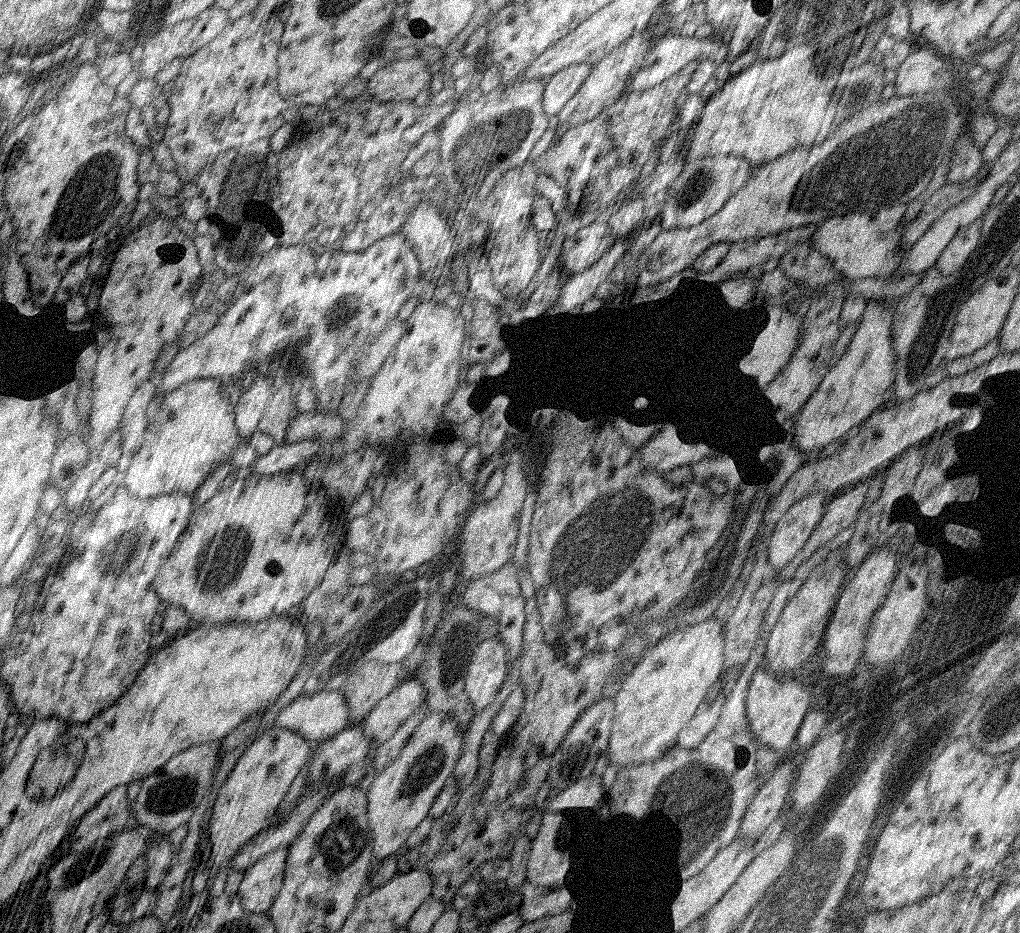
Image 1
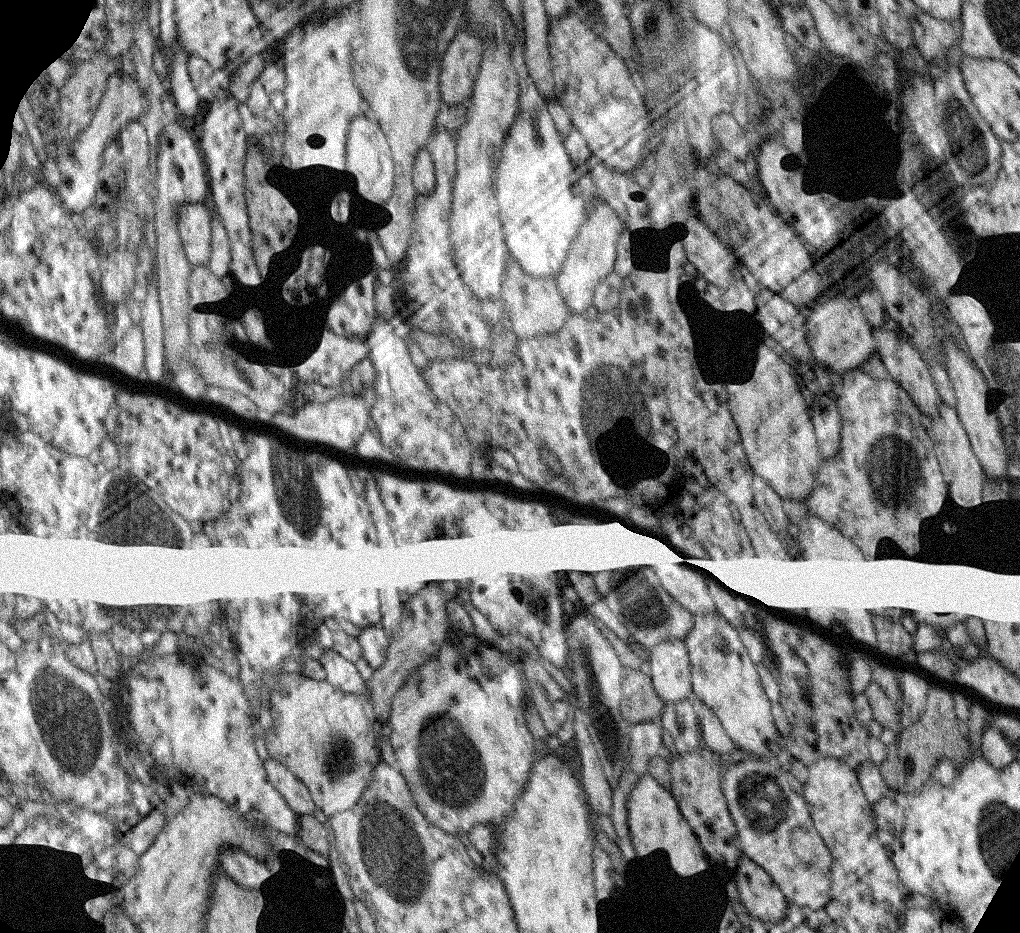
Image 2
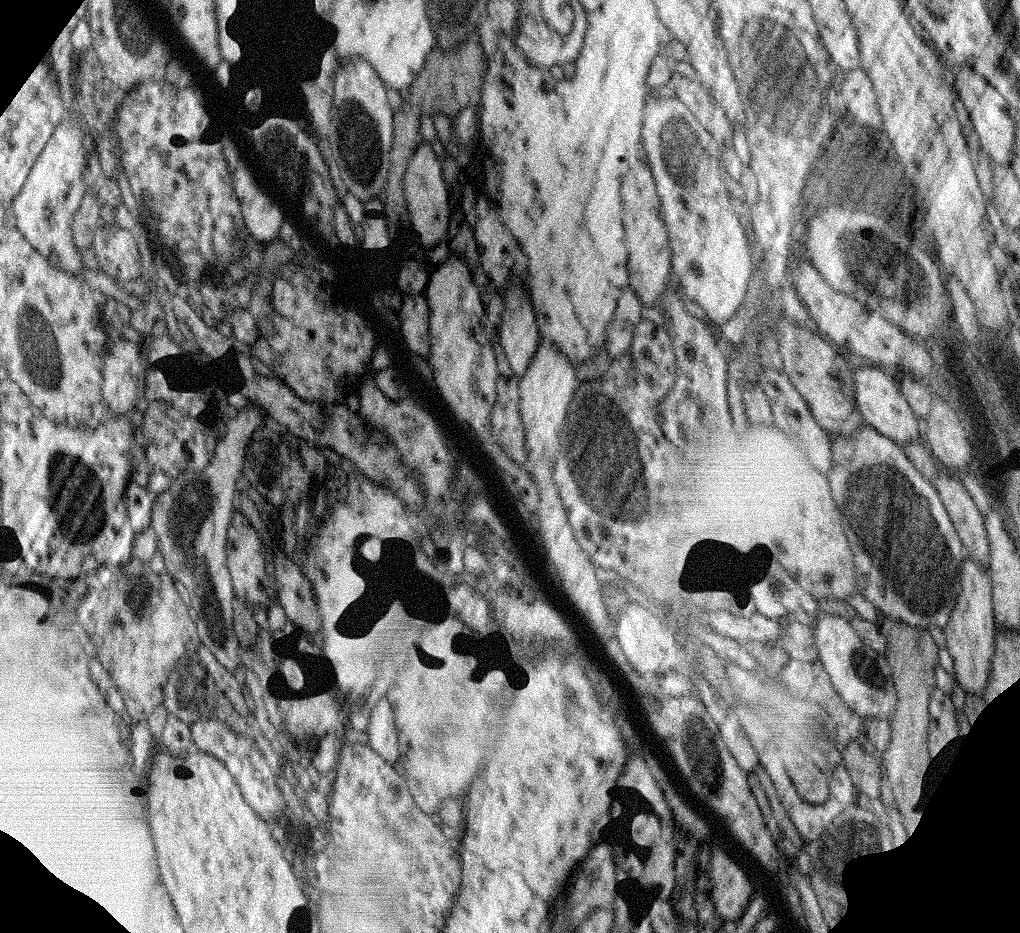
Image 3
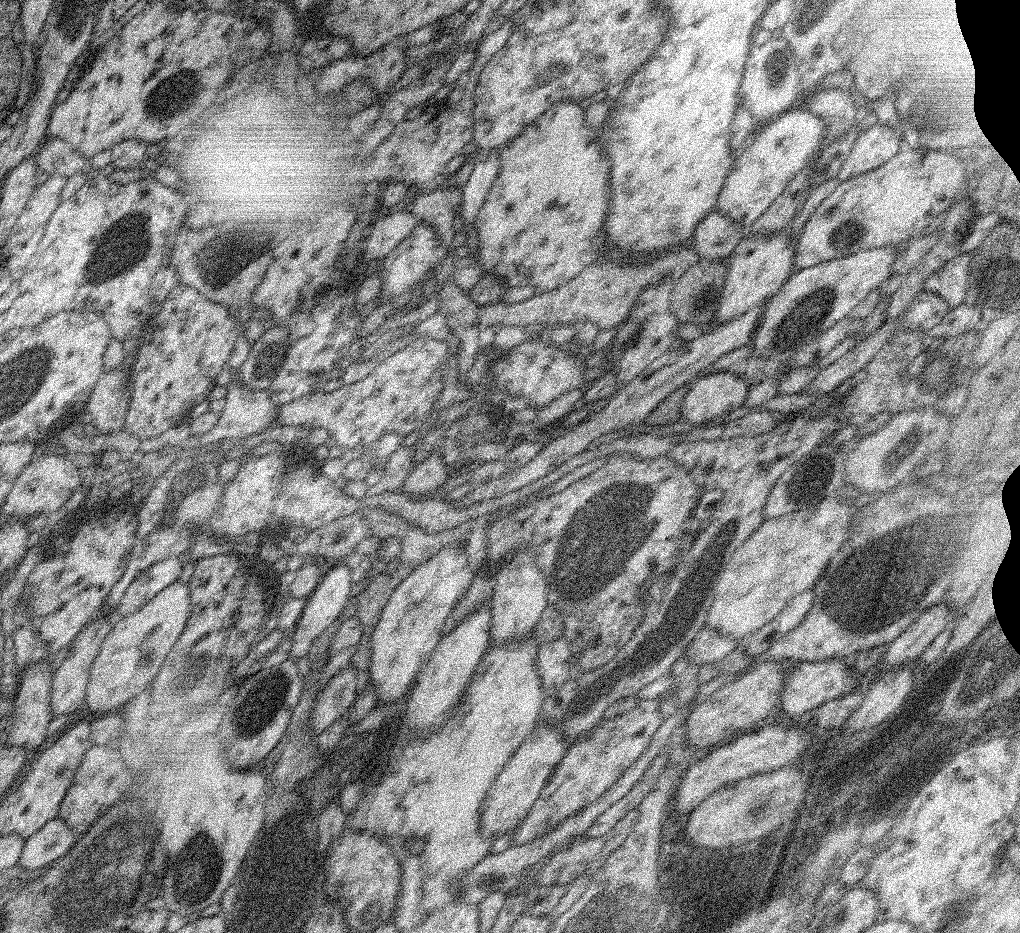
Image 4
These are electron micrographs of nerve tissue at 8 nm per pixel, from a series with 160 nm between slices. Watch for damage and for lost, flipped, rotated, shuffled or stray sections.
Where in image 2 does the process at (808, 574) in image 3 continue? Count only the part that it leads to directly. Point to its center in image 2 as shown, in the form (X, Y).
(779, 438)

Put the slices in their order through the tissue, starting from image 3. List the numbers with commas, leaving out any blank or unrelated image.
3, 4, 1, 2

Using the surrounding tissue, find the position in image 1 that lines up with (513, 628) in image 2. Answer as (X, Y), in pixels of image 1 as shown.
(370, 545)

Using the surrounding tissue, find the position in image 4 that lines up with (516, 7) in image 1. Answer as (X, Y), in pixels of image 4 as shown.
(57, 551)

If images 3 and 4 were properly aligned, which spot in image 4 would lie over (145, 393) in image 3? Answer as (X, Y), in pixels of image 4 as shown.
(138, 376)

